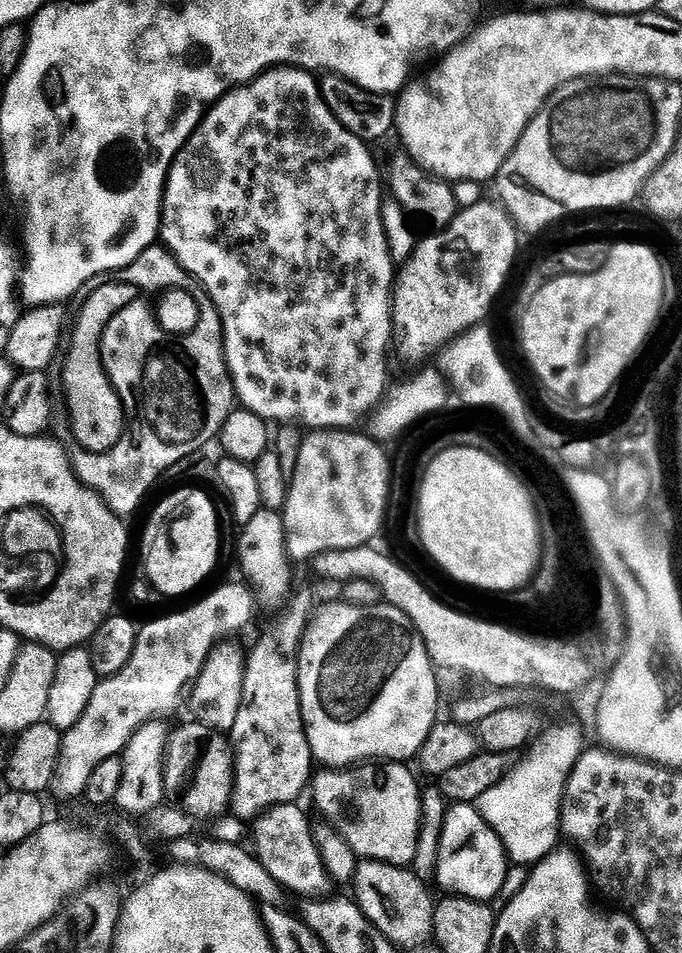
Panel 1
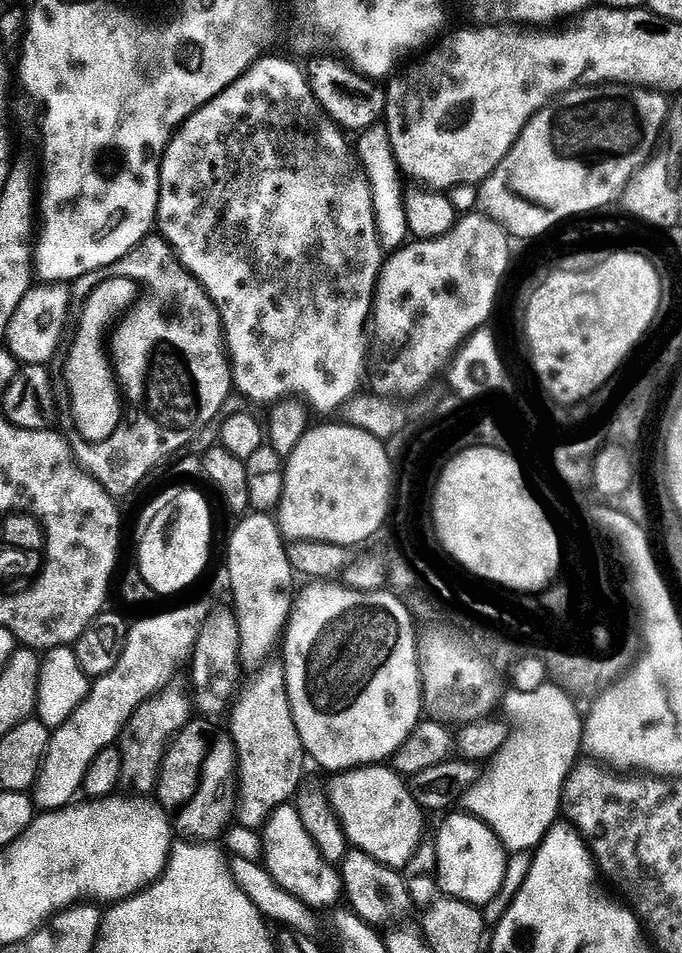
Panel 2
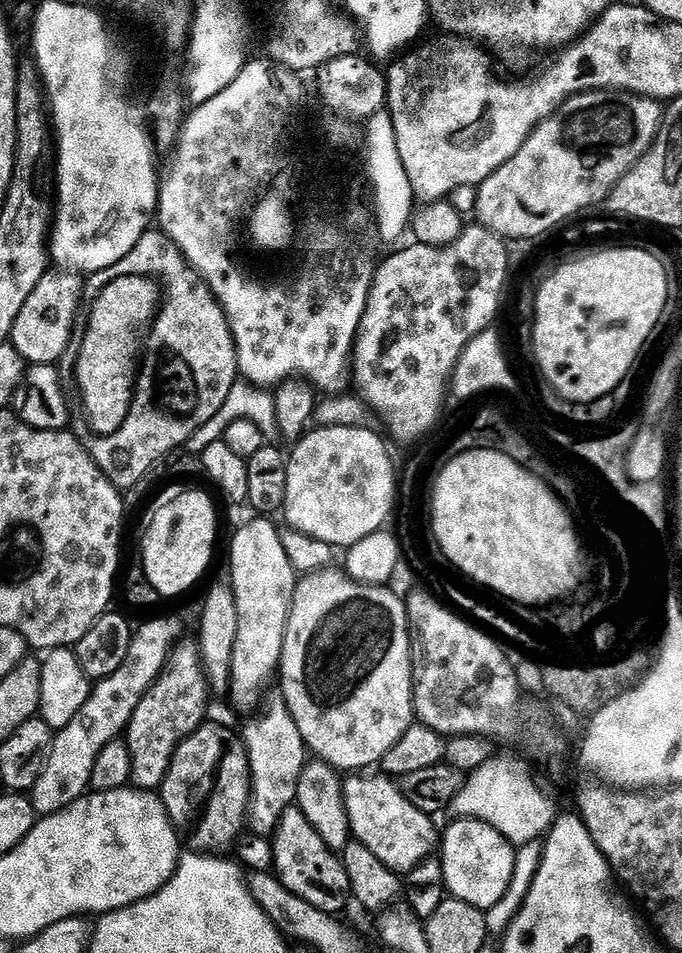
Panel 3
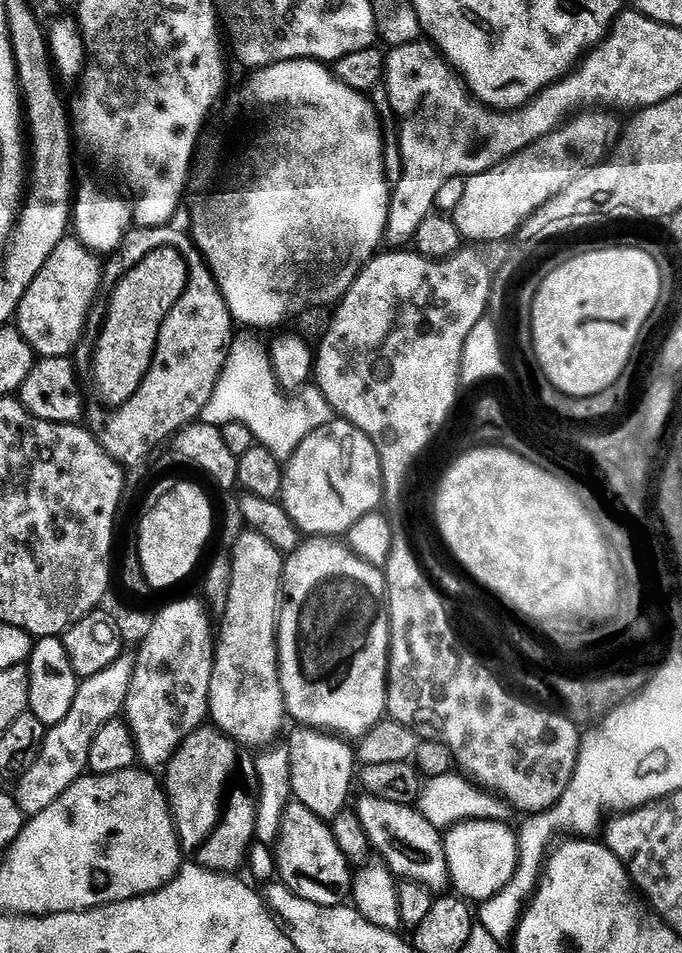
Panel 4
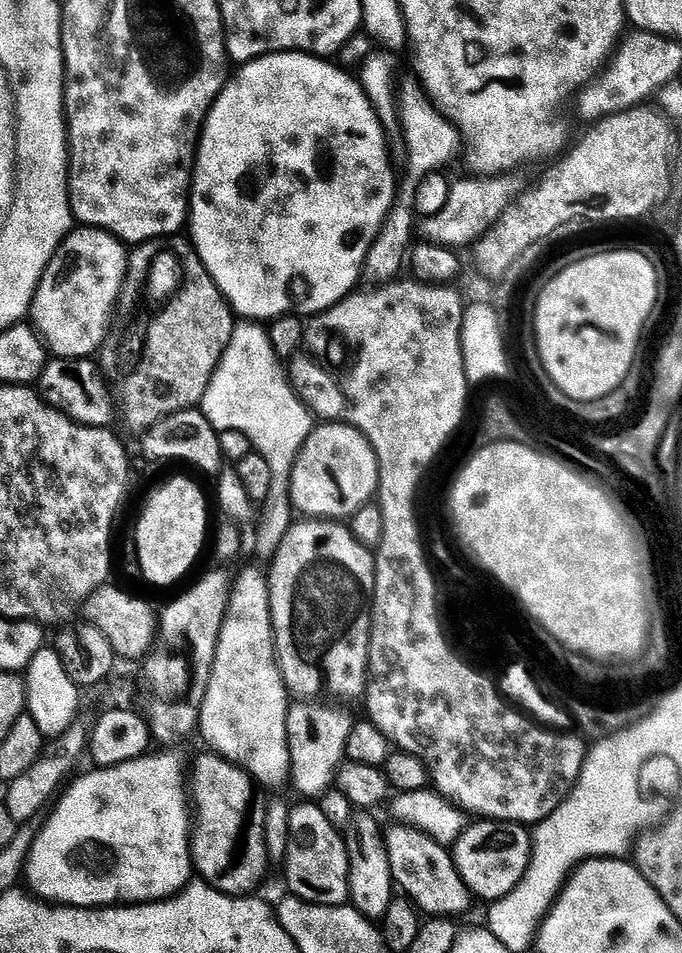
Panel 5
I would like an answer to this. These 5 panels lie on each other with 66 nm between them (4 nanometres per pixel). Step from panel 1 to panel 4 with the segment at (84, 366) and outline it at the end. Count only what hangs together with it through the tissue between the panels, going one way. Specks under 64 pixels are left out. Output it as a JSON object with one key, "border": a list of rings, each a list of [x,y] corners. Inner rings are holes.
{"border":[[[158,249],[148,254],[111,289],[106,318],[92,360],[94,382],[105,405],[123,403],[125,397],[138,389],[147,365],[154,358],[161,326],[187,285],[188,268],[183,257]]]}

